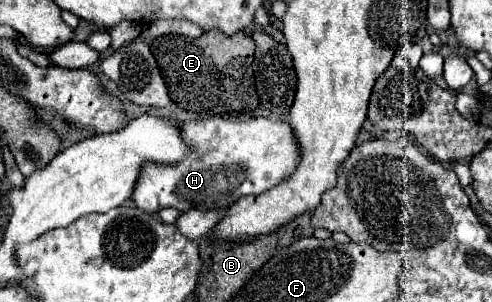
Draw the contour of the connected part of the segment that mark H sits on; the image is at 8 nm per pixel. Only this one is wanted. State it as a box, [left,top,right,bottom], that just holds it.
[132,117,300,213]

